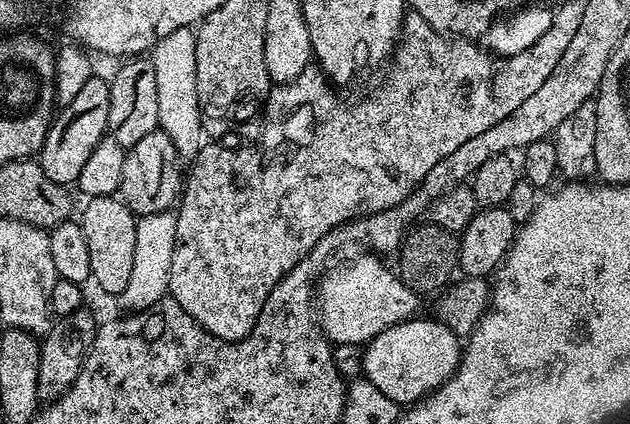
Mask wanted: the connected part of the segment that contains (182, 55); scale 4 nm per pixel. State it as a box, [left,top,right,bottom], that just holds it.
[150,27,205,160]

